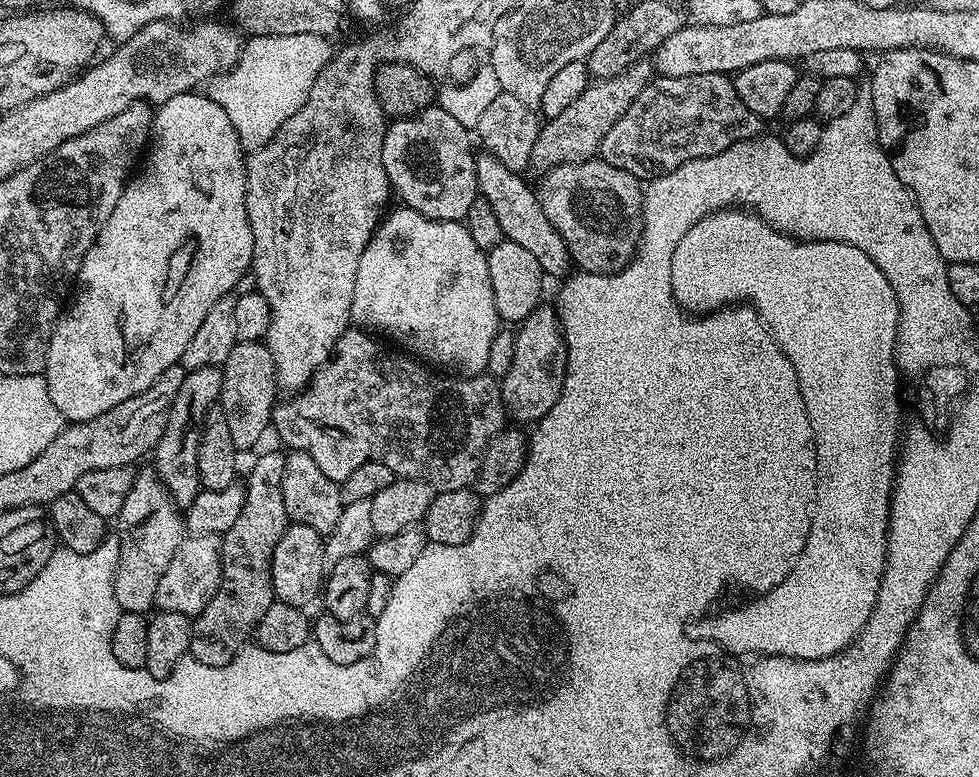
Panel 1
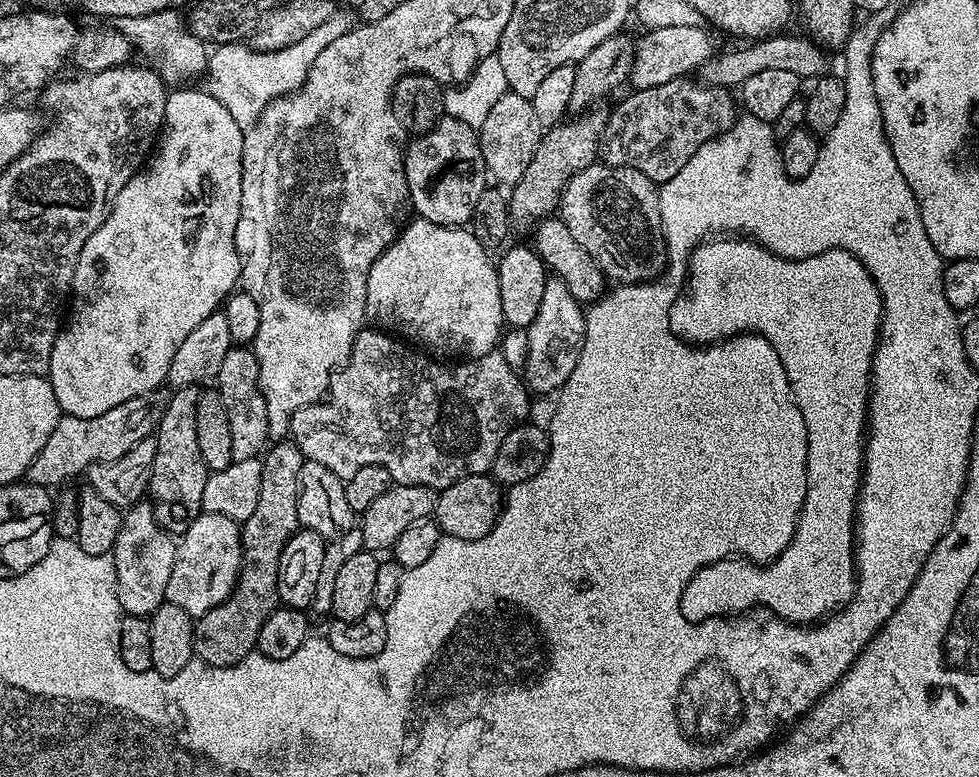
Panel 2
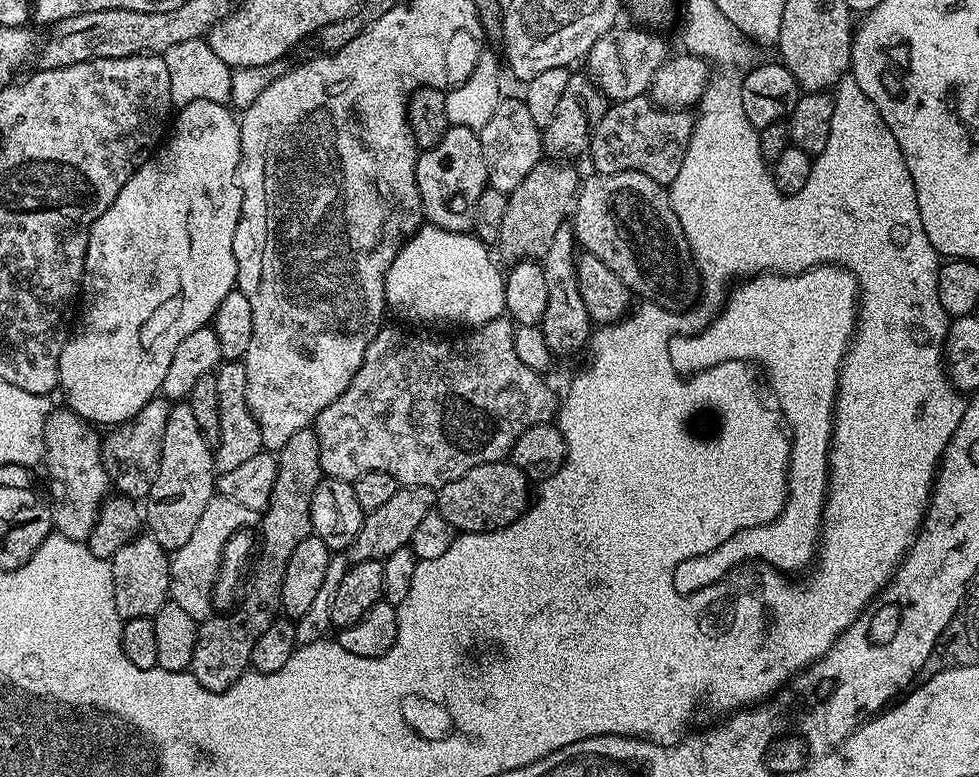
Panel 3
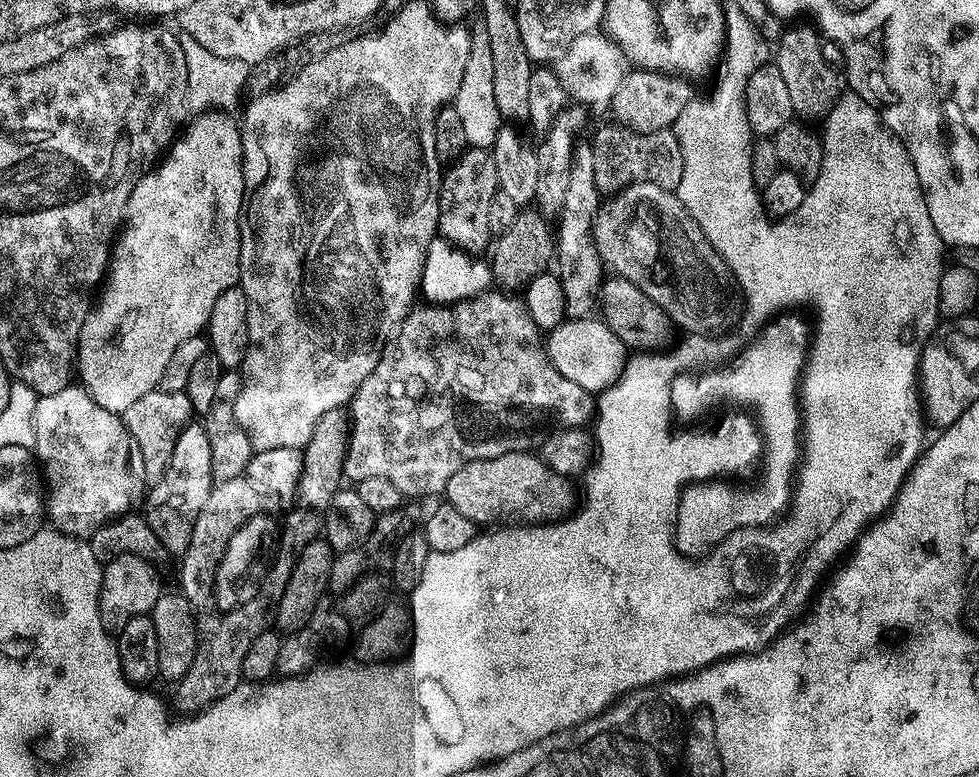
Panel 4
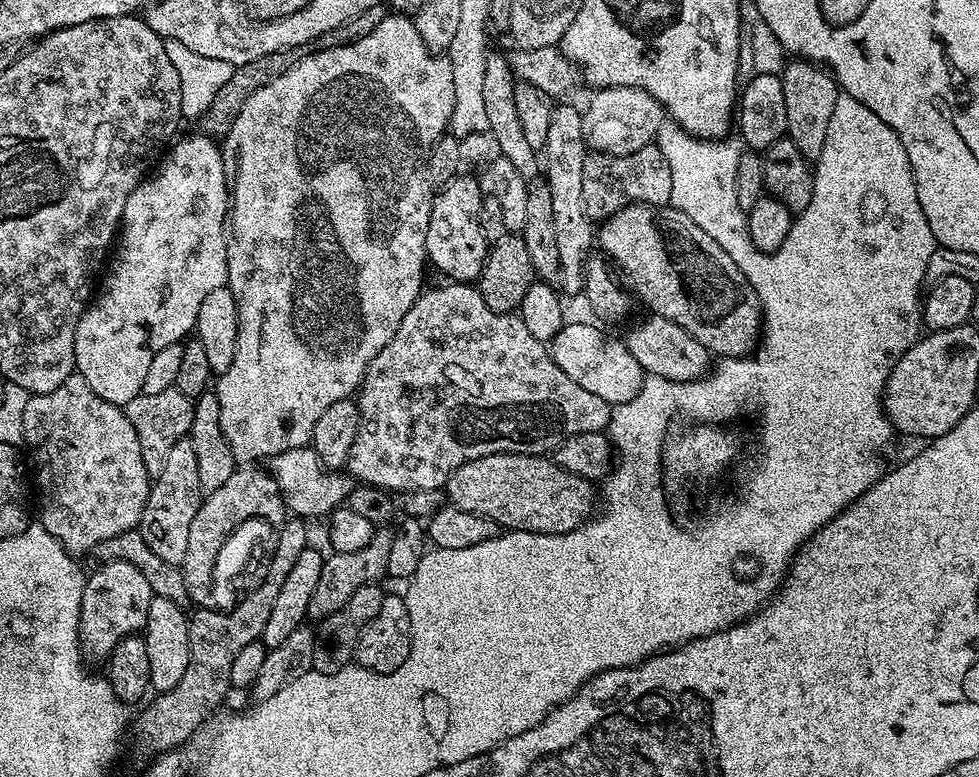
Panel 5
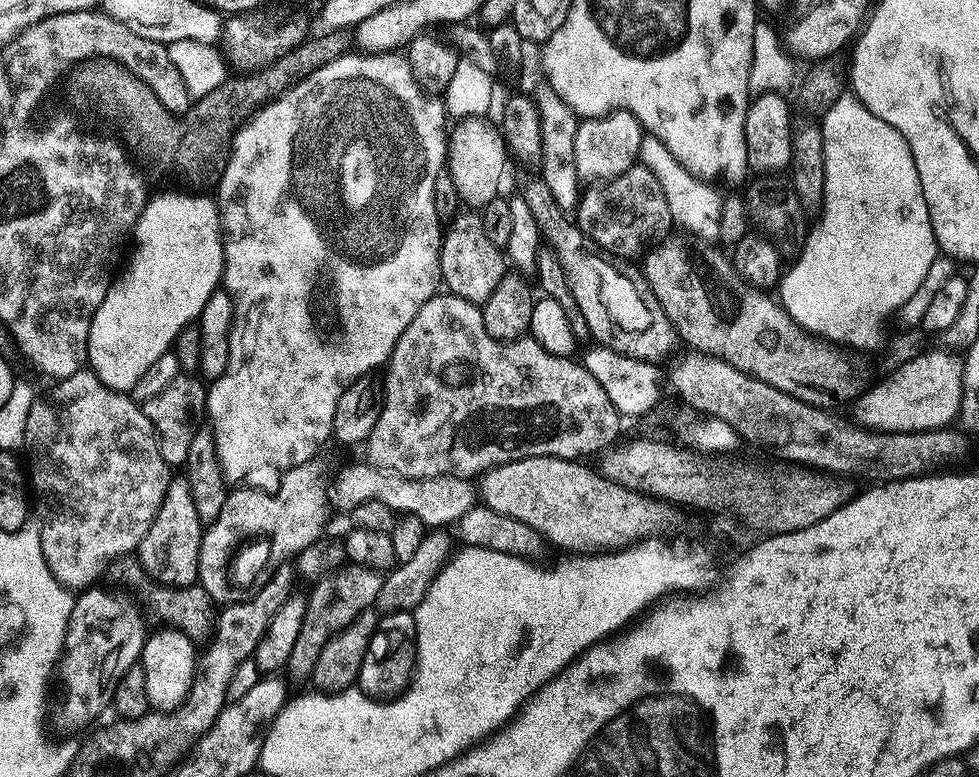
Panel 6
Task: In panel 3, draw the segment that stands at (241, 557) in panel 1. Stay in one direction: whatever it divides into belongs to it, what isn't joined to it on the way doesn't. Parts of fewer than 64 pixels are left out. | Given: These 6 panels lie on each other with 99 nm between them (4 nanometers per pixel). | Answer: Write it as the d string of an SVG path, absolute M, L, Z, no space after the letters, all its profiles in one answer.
M311 427L298 430L298 434L288 439L286 446L278 449L276 464L278 476L274 478L270 502L258 524L258 551L246 584L247 591L231 611L209 616L196 629L190 671L194 678L200 680L200 685L211 692L226 690L238 677L249 671L254 642L258 642L258 638L262 638L262 630L267 630L270 622L281 615L280 595L282 578L286 578L286 562L290 562L290 554L294 554L298 542L313 535L310 502L322 479L315 431Z

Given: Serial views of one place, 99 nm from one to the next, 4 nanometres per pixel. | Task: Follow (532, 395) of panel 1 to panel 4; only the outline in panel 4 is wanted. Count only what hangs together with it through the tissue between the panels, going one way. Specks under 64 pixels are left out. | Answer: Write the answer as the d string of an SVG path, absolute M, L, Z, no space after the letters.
M591 143L577 145L574 166L570 170L570 190L566 202L560 207L558 227L554 232L554 275L560 281L564 295L564 311L569 317L584 318L593 311L596 294L602 279L602 261L592 241L592 222L602 202L602 193L594 182L594 154Z

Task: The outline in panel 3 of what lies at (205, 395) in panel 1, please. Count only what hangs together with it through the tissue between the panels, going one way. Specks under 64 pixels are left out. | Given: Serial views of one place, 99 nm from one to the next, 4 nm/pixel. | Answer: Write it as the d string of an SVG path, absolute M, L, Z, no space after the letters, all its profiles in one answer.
M187 402L173 403L170 418L166 420L166 435L162 437L162 458L158 466L158 478L154 478L154 486L150 486L146 497L147 531L165 550L182 547L190 539L190 534L194 534L194 526L198 526L198 518L202 518L202 510L206 510L206 502L210 502L217 488L218 473L213 445L208 444L202 430L198 430L194 410L190 410Z

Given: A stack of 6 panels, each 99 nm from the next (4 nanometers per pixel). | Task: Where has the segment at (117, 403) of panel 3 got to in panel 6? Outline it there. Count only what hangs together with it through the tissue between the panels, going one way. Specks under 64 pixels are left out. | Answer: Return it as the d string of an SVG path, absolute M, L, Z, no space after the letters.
M160 192L157 196L155 194L149 195L140 217L131 230L132 253L128 256L128 265L121 270L120 277L117 275L111 281L98 310L92 315L88 334L87 367L106 387L113 388L115 392L131 393L132 387L138 382L138 378L142 378L142 374L146 374L146 369L155 360L162 358L162 354L170 351L180 332L193 322L199 321L202 306L206 306L206 298L210 298L210 294L214 294L221 287L224 274L224 237L220 226L220 210L217 201L211 195L208 196L195 196L192 192Z

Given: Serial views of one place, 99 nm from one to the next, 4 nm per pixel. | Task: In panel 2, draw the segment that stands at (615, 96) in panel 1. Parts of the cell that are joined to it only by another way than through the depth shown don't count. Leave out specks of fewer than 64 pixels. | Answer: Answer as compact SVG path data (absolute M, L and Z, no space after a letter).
M593 106L587 112L573 115L563 122L556 124L553 128L547 129L541 135L538 142L538 150L534 150L534 158L530 166L522 173L522 178L518 178L516 184L511 185L510 195L508 196L508 213L513 225L517 229L535 229L536 225L542 220L547 220L557 211L560 203L560 195L564 192L565 186L582 170L586 170L590 165L597 163L600 151L600 134L603 132L608 121L608 112L600 106Z

